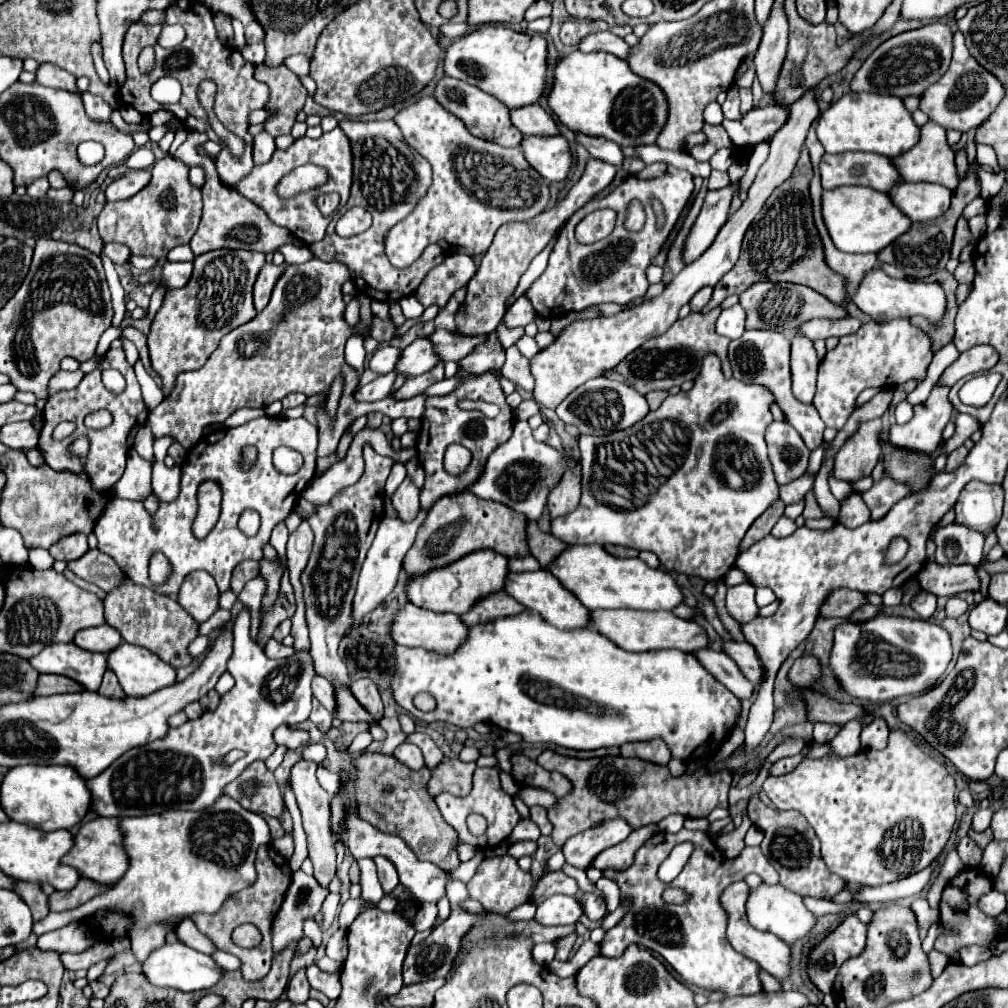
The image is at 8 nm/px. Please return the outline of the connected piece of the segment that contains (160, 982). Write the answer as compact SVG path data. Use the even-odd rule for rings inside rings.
M165 943L163 947L159 947L159 951L153 951L147 959L147 963L143 963L143 975L155 983L157 987L173 987L179 991L199 991L199 989L211 989L215 987L215 983L221 981L223 977L223 969L213 961L211 955L199 953L183 943Z

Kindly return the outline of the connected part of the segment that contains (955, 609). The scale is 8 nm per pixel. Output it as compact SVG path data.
M951 597L951 599L947 601L947 607L945 607L947 617L959 617L959 615L963 615L967 609L969 609L969 605L967 605L963 599L959 599L959 597Z

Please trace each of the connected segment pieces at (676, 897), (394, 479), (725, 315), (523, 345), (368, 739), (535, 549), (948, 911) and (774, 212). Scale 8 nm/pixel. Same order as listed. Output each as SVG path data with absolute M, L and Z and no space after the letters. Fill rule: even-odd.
M667 887L663 893L663 901L673 903L673 905L683 905L683 903L687 903L687 899L689 899L689 893L685 893L683 889L677 889L677 887Z
M395 463L393 469L391 469L391 475L387 479L387 485L385 485L387 497L391 497L395 493L395 489L403 483L403 479L405 479L405 465L403 463Z
M741 305L723 309L717 319L717 333L729 339L739 339L745 331L745 311Z
M523 335L523 337L515 343L515 347L519 347L519 351L521 351L525 357L531 357L533 353L539 351L539 349L537 349L537 343L535 343L531 337L527 337L527 335Z
M363 732L356 736L353 740L348 752L362 752L374 741L370 732Z
M529 523L529 525L531 525L531 539L529 539L529 543L531 543L531 555L541 563L541 567L551 565L569 545L563 543L563 541L559 541L553 535L541 533L535 523Z
M965 869L961 875L951 879L951 883L945 887L943 897L941 897L941 923L945 927L953 927L957 933L953 935L943 935L935 941L935 949L943 951L949 955L949 961L957 963L959 955L957 949L963 945L989 945L995 939L995 919L979 911L977 899L979 895L985 895L985 891L993 889L991 879L987 879L979 869Z
M803 153L799 157L799 163L793 175L773 191L773 195L763 205L761 213L749 225L737 263L715 285L711 301L702 309L702 313L708 313L729 295L743 293L747 287L751 287L757 281L799 283L799 285L807 285L819 291L821 295L825 295L837 305L845 301L847 281L843 279L843 275L835 273L827 265L821 235L815 229L813 205L811 205L811 195L809 195L811 177L813 177L811 159L809 159L809 153Z

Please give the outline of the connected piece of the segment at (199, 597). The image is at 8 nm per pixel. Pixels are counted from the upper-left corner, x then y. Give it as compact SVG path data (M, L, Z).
M205 571L187 575L179 591L179 603L199 623L207 621L219 609L219 589L211 575Z

